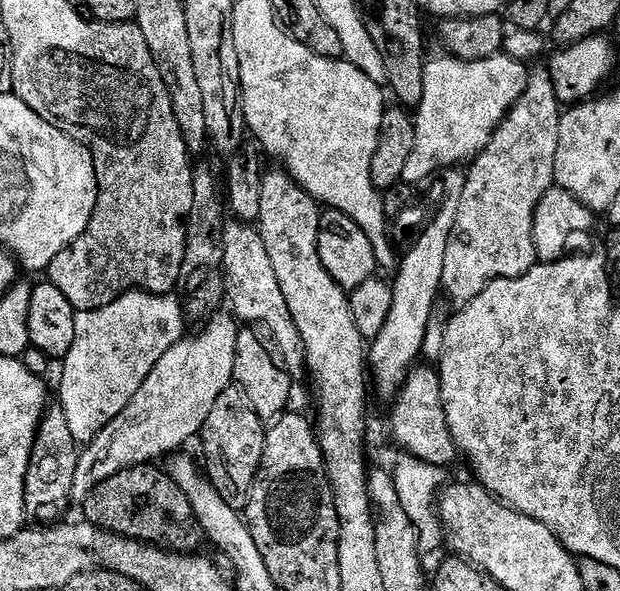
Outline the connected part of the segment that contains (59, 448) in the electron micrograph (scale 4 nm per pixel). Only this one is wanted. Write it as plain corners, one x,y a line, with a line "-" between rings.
54,404
42,415
36,440
30,457
26,477
26,512
38,524
54,524
63,517
74,498
74,477
80,453
80,443
68,428
68,416
64,416
61,405

